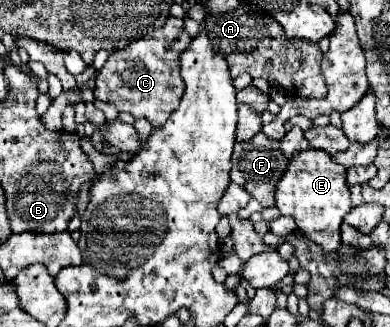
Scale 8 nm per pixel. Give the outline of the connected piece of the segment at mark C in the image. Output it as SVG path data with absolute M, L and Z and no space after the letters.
M169 16L163 28L131 42L123 50L115 50L107 58L105 66L97 70L95 76L95 98L113 104L119 112L129 112L133 118L147 118L153 128L161 128L173 110L177 110L185 88L179 74L179 56L189 48L189 42L191 36L183 26L183 18Z

